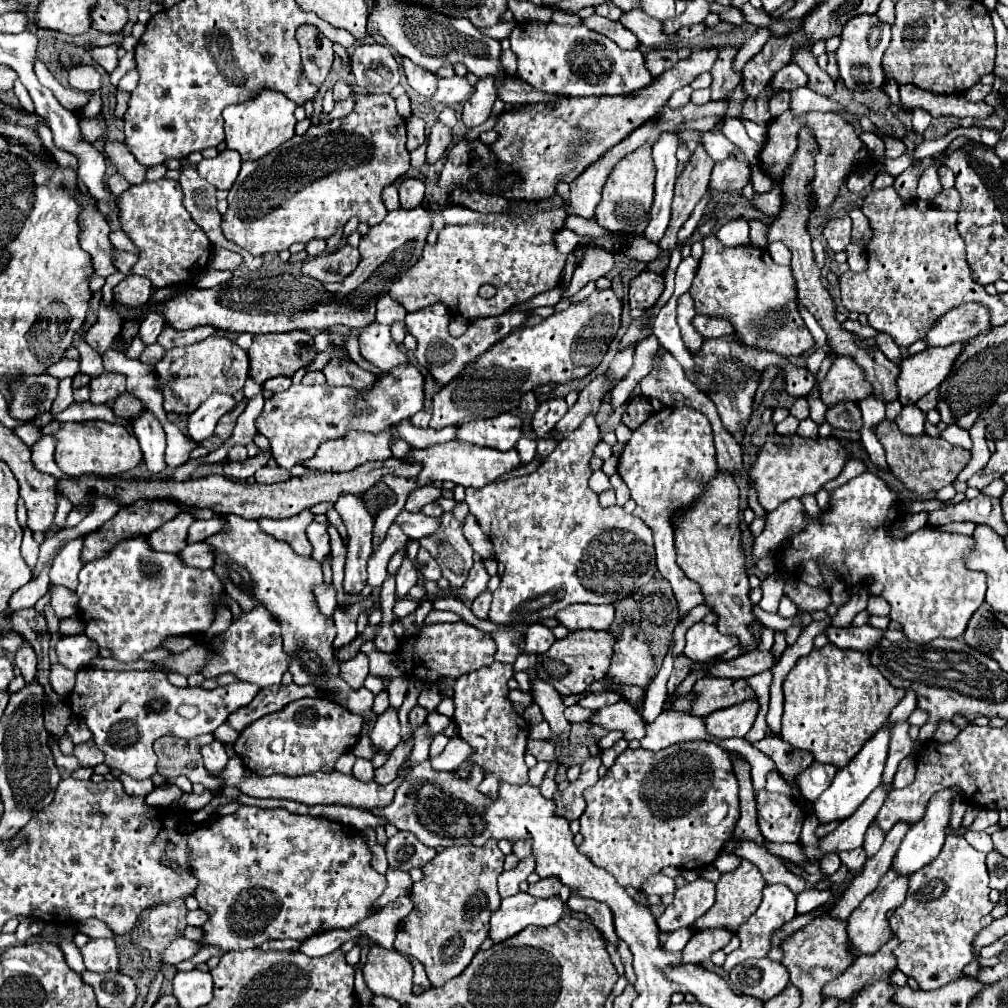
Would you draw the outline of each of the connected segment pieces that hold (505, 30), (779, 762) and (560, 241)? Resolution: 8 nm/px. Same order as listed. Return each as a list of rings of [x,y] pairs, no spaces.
[[[498,22],[498,24],[490,26],[490,28],[481,28],[480,32],[488,34],[488,36],[496,38],[496,40],[504,40],[504,38],[510,36],[514,26],[516,26],[516,22]]]
[[[764,738],[764,740],[756,742],[754,746],[774,760],[776,768],[782,772],[782,778],[788,780],[790,784],[796,774],[800,774],[814,762],[812,754],[808,754],[806,750],[788,746],[788,742],[784,742],[782,738]]]
[[[562,228],[562,230],[556,230],[556,232],[554,232],[554,244],[556,244],[556,248],[558,248],[560,254],[572,252],[572,250],[576,248],[576,242],[578,242],[578,240],[580,240],[580,238],[578,238],[572,230]]]

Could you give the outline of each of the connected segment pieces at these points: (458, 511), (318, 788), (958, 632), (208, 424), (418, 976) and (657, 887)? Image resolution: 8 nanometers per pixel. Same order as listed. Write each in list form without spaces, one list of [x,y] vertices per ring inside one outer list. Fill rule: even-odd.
[[[456,502],[452,512],[444,512],[440,516],[440,530],[418,540],[420,546],[426,548],[440,564],[442,576],[450,582],[452,588],[462,586],[472,568],[474,550],[462,532],[466,516],[466,502]]]
[[[230,758],[224,774],[220,778],[226,780],[226,786],[236,786],[242,790],[246,796],[254,798],[286,798],[286,800],[296,800],[308,806],[314,804],[344,804],[344,806],[356,806],[362,810],[372,810],[372,808],[384,808],[392,804],[394,790],[386,786],[376,784],[374,780],[362,782],[354,778],[352,774],[340,774],[340,772],[316,772],[316,774],[306,774],[300,778],[292,776],[282,776],[282,774],[272,774],[272,776],[256,776],[252,774],[250,778],[244,778],[244,768],[240,764],[240,758]]]
[[[864,472],[830,492],[828,508],[824,508],[818,518],[804,514],[804,530],[792,534],[788,544],[776,554],[776,566],[788,570],[800,568],[804,560],[814,560],[824,578],[824,584],[820,586],[824,590],[830,590],[838,582],[846,582],[848,586],[880,582],[884,586],[882,596],[892,606],[890,620],[902,624],[902,632],[908,640],[916,644],[928,644],[936,638],[960,638],[970,616],[984,602],[988,580],[986,572],[976,572],[966,566],[966,560],[974,550],[974,538],[956,532],[942,532],[932,526],[924,526],[904,538],[896,538],[892,534],[892,528],[900,518],[900,504],[902,500],[898,492],[892,490],[880,474]]]
[[[212,394],[206,402],[202,402],[200,408],[192,412],[188,418],[188,432],[192,440],[196,442],[208,440],[214,434],[218,420],[234,406],[236,402],[232,400],[232,396],[226,396],[226,394]]]
[[[402,954],[404,958],[408,958],[408,962],[412,964],[412,968],[414,968],[414,984],[418,984],[418,986],[422,986],[422,988],[430,988],[430,982],[428,982],[428,978],[426,978],[426,972],[424,972],[424,966],[422,966],[422,962],[418,962],[416,958],[410,958],[410,956],[406,956],[406,954]]]
[[[656,874],[652,878],[648,878],[648,884],[642,886],[642,890],[646,894],[656,894],[656,896],[666,896],[666,894],[674,894],[676,892],[676,882],[664,874]]]

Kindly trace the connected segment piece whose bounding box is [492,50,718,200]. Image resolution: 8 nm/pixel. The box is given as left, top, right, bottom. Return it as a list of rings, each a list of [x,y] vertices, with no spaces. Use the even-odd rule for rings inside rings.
[[[718,50],[694,52],[688,60],[680,60],[672,70],[656,78],[656,86],[640,90],[640,94],[608,96],[608,98],[560,98],[556,104],[526,104],[500,116],[496,132],[500,138],[492,144],[500,166],[520,170],[524,186],[508,190],[508,200],[540,200],[556,194],[556,184],[578,178],[596,158],[622,142],[632,130],[656,116],[666,106],[672,92],[688,86],[698,74],[708,72],[718,58]]]

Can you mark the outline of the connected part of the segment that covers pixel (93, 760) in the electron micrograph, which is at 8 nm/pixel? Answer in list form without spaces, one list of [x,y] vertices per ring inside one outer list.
[[[86,742],[86,744],[78,744],[74,748],[74,756],[78,758],[82,768],[94,768],[98,764],[104,762],[104,754],[94,746],[94,742]]]

